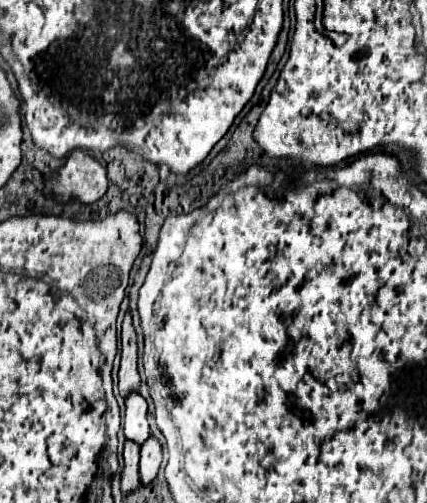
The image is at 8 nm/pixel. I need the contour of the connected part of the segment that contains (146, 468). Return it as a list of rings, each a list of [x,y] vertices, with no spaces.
[[[151,436],[143,446],[141,446],[141,462],[139,462],[139,476],[141,484],[147,486],[151,480],[157,476],[161,466],[161,444]]]

